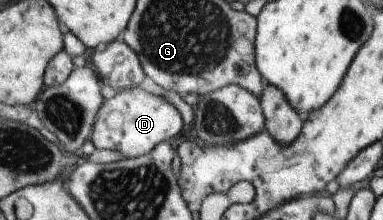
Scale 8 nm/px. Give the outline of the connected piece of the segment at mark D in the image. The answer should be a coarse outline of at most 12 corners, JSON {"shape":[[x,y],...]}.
{"shape":[[126,89],[105,100],[91,140],[133,159],[176,138],[182,114]]}

